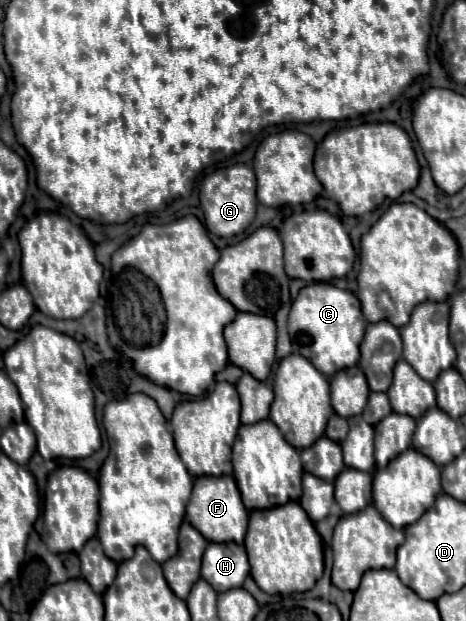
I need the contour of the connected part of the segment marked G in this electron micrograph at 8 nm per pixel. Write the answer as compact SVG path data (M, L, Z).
M238 163L208 175L200 187L200 207L210 233L218 237L234 237L242 233L256 215L256 177L252 175L252 167Z

